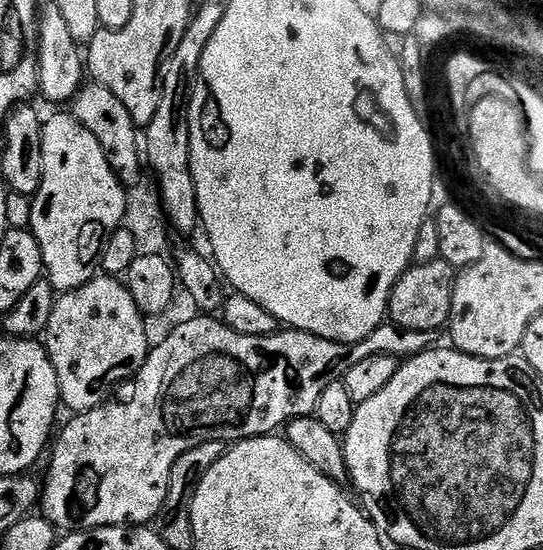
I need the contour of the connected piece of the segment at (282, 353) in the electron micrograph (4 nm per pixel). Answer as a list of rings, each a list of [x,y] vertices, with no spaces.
[[[194,315],[191,321],[182,321],[158,346],[151,348],[146,355],[146,362],[138,370],[133,378],[134,394],[127,401],[118,401],[115,405],[103,403],[97,409],[89,409],[87,413],[80,413],[71,416],[71,421],[61,429],[57,434],[56,440],[52,445],[50,457],[50,470],[46,473],[46,482],[43,480],[40,485],[40,513],[45,517],[55,530],[58,531],[77,531],[79,529],[99,529],[109,525],[125,525],[130,527],[146,527],[151,523],[157,522],[160,511],[164,507],[164,499],[168,499],[168,483],[172,475],[172,467],[184,451],[192,451],[192,447],[200,447],[200,443],[212,443],[221,441],[223,443],[233,443],[235,441],[244,441],[248,437],[264,437],[281,430],[286,422],[294,421],[297,417],[309,417],[313,414],[316,403],[320,399],[320,394],[324,391],[326,385],[331,385],[337,381],[342,381],[346,372],[356,363],[361,363],[363,359],[368,359],[368,355],[392,355],[399,359],[409,359],[418,353],[424,353],[435,344],[434,333],[425,333],[424,331],[408,331],[401,329],[399,325],[393,323],[382,323],[376,331],[368,335],[360,343],[351,345],[349,343],[340,344],[335,341],[329,341],[323,337],[317,337],[311,333],[299,333],[297,329],[289,327],[272,334],[270,337],[253,337],[252,335],[236,335],[221,320],[215,319],[210,315]]]

